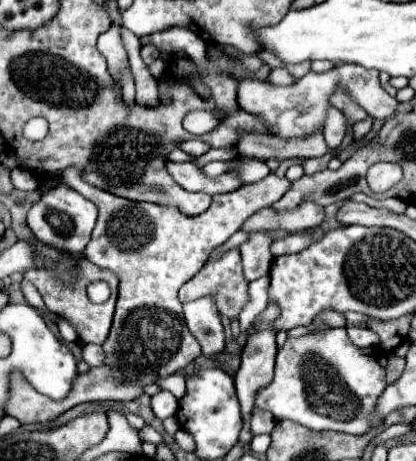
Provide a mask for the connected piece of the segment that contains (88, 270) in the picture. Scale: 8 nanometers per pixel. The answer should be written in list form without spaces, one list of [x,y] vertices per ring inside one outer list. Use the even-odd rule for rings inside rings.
[[[81,257],[81,259],[77,259],[77,277],[75,277],[73,283],[63,283],[57,277],[57,273],[51,273],[49,269],[31,269],[31,271],[25,271],[23,277],[29,279],[39,289],[39,293],[45,301],[45,307],[51,313],[59,313],[59,315],[67,317],[73,323],[73,327],[75,327],[75,331],[77,331],[77,335],[83,343],[97,343],[97,345],[105,343],[105,339],[109,335],[109,329],[111,329],[115,301],[117,301],[117,287],[119,287],[119,277],[115,277],[115,273],[111,273],[109,269],[99,269],[97,265],[91,265],[91,261]],[[93,281],[105,281],[111,287],[109,301],[105,301],[101,305],[89,301],[85,287]]]

